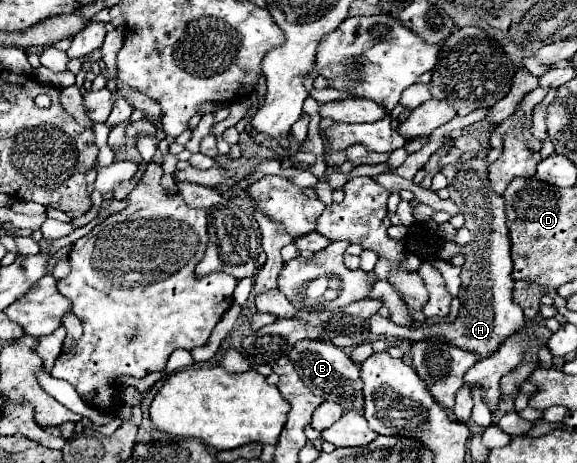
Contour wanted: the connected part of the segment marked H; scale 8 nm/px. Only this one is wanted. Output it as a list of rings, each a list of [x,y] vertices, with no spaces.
[[[471,158],[461,164],[451,164],[443,168],[443,174],[449,180],[449,198],[459,206],[465,216],[465,226],[471,232],[471,242],[457,248],[445,248],[445,242],[439,244],[437,252],[443,254],[445,260],[451,260],[455,254],[465,256],[465,264],[461,270],[461,308],[459,316],[451,324],[425,324],[417,330],[413,330],[411,340],[447,340],[447,344],[455,344],[459,348],[467,348],[469,352],[475,352],[477,356],[491,356],[495,352],[497,344],[507,340],[511,332],[519,332],[525,324],[523,310],[513,302],[513,284],[511,278],[513,262],[511,262],[511,240],[509,240],[509,228],[505,218],[505,204],[503,196],[497,196],[491,192],[491,186],[487,182],[487,160],[485,158]]]

